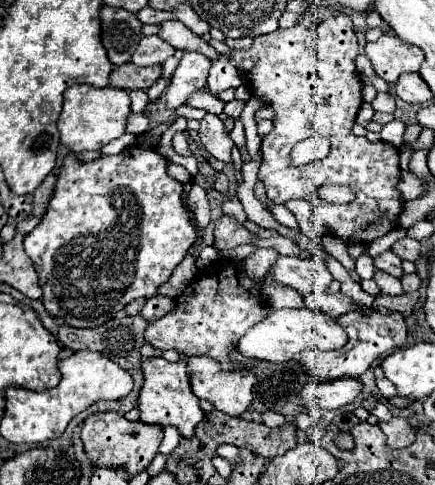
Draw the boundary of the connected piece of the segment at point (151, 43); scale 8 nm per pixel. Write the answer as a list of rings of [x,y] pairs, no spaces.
[[[150,35],[150,37],[142,37],[134,55],[132,55],[132,63],[138,65],[138,67],[144,67],[144,65],[156,65],[156,63],[164,63],[168,57],[172,57],[176,53],[176,49],[162,41],[160,37],[156,35]]]

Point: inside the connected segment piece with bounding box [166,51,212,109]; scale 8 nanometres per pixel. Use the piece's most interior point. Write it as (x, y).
(191, 74)

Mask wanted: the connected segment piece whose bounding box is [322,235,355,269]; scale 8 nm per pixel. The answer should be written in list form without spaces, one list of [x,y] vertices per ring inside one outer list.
[[[325,235],[322,238],[322,244],[325,250],[344,265],[346,269],[355,269],[355,260],[348,254],[348,246],[340,242],[339,239],[331,236]]]

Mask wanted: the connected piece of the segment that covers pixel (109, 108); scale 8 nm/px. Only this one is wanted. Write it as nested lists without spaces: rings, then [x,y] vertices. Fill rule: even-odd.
[[[72,85],[64,91],[64,105],[58,119],[60,141],[74,153],[100,151],[112,139],[126,131],[126,119],[130,115],[130,95],[124,89],[114,87],[92,87],[92,85]]]

